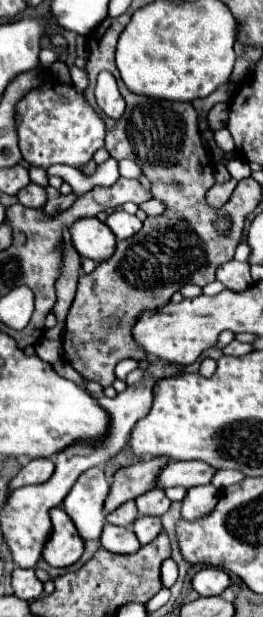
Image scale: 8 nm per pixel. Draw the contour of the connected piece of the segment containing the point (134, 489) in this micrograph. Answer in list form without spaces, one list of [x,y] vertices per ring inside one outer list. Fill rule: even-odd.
[[[148,458],[134,466],[120,468],[114,474],[114,482],[110,486],[110,494],[104,502],[104,512],[114,512],[120,504],[134,500],[136,496],[152,490],[156,486],[158,470],[166,464],[166,458]]]

